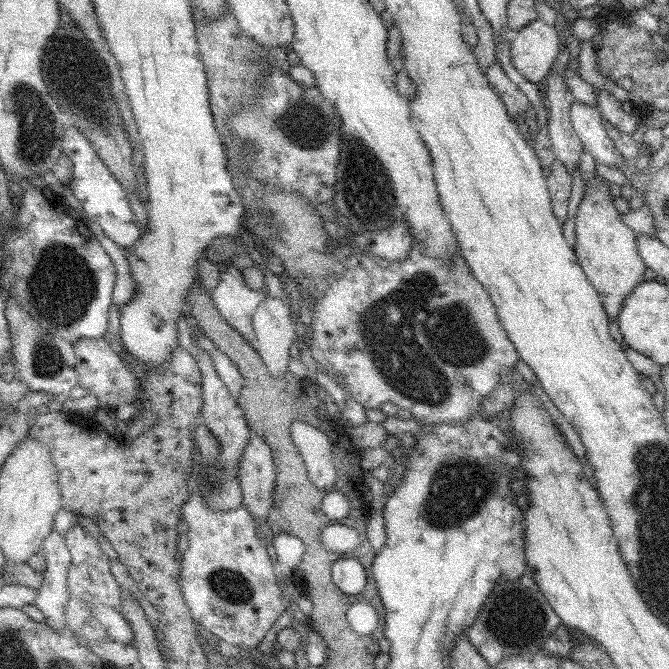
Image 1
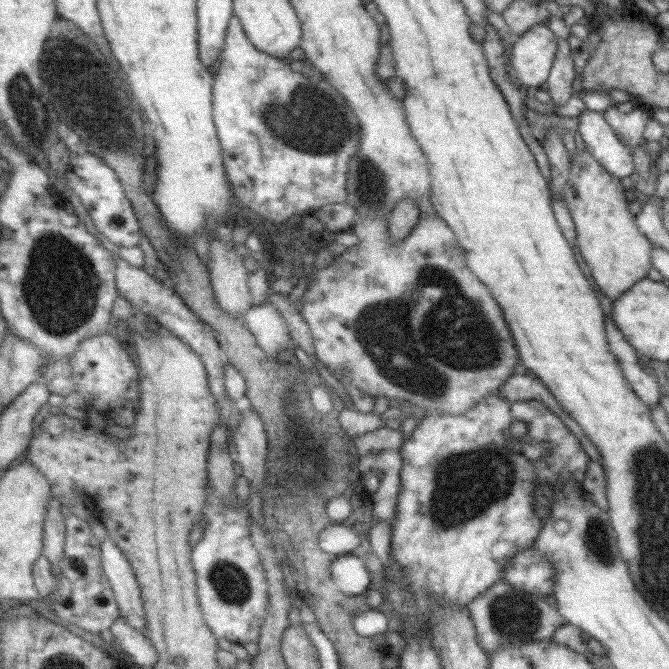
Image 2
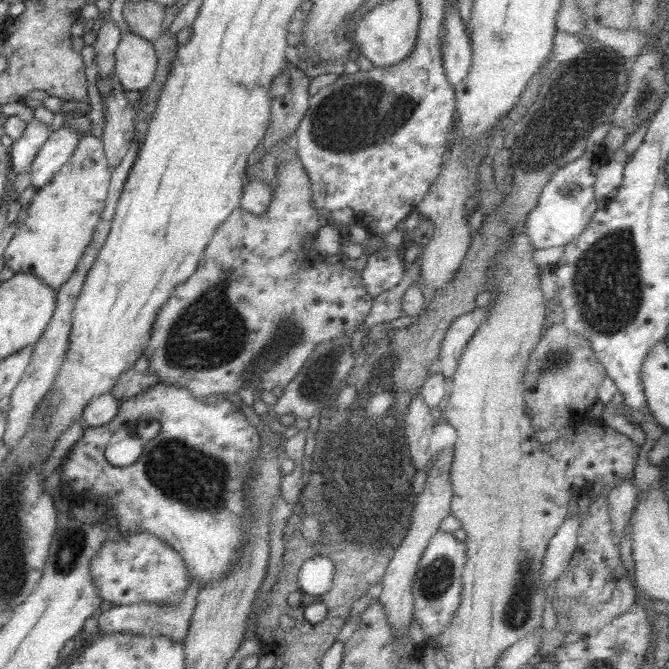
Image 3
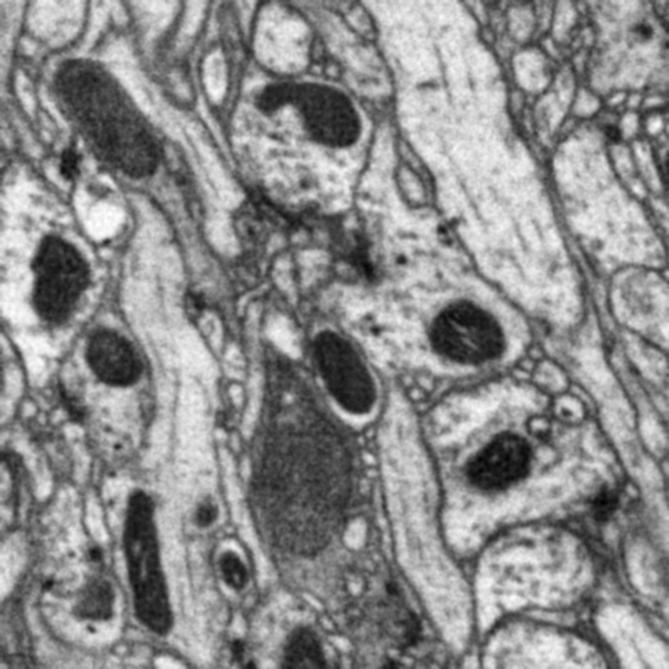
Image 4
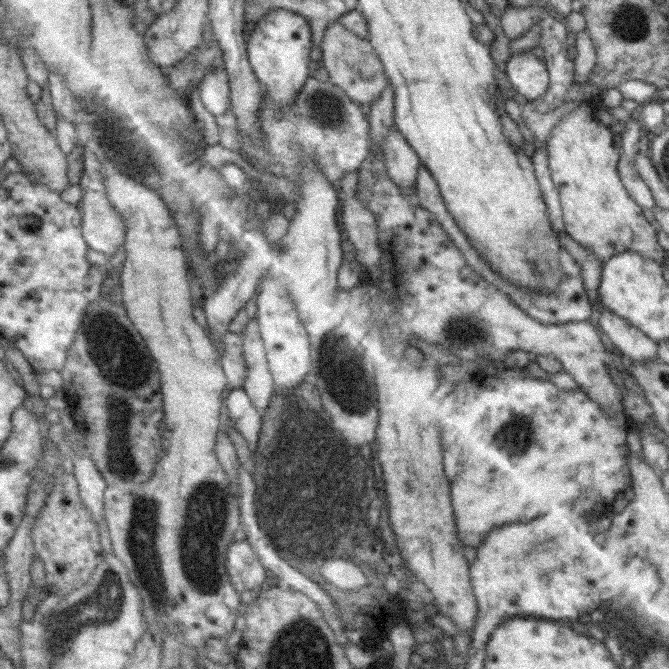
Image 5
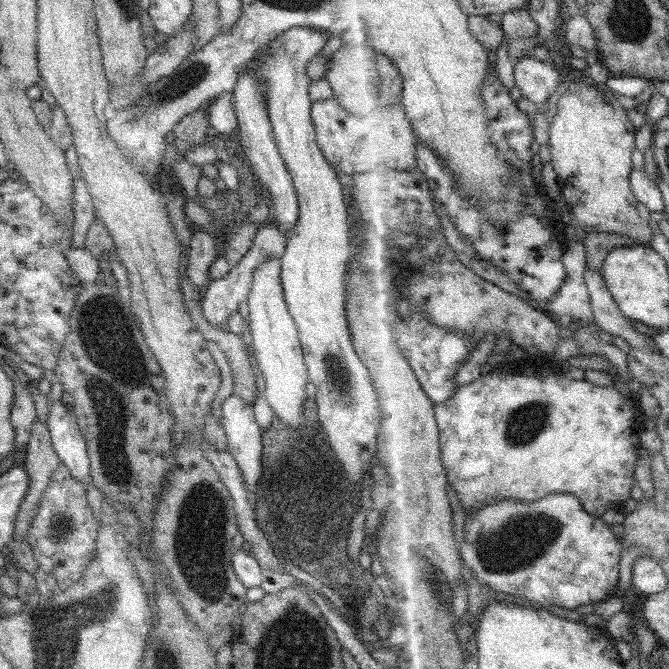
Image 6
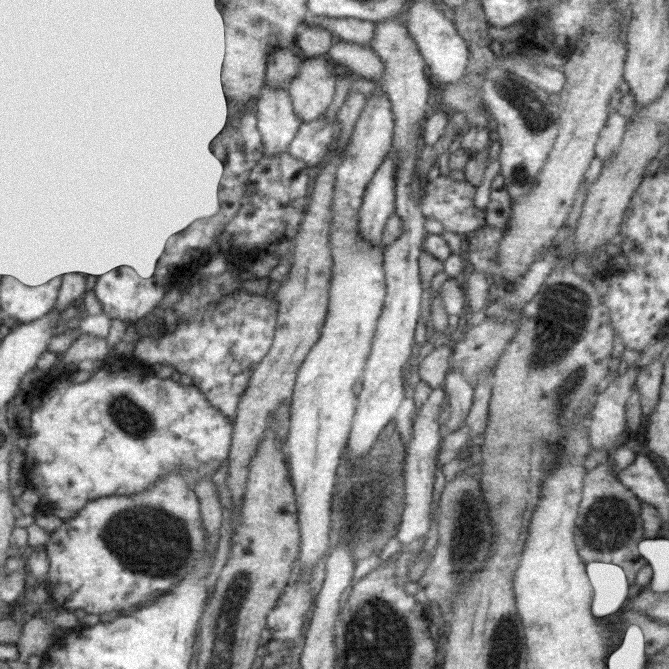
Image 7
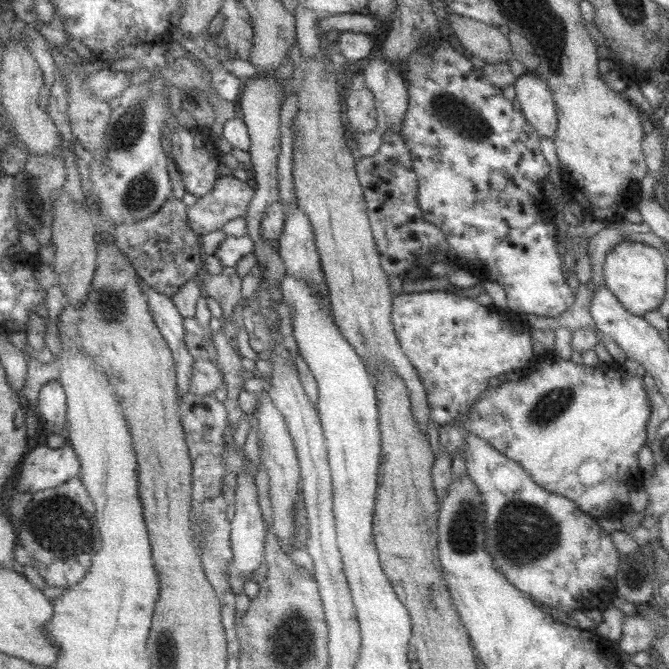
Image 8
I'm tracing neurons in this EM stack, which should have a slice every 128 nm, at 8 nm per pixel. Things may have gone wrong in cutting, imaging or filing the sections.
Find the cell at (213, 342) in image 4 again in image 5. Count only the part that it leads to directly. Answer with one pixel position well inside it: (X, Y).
(221, 308)

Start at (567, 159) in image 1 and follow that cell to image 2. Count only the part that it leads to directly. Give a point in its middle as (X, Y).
(561, 76)

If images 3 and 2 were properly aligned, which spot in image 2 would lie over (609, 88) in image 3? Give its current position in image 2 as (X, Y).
(59, 88)

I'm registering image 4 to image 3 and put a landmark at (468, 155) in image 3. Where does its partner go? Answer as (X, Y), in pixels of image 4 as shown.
(200, 155)

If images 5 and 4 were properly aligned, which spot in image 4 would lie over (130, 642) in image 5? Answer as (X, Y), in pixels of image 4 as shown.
(126, 638)

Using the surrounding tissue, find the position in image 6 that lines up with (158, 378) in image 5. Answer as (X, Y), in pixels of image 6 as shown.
(155, 380)

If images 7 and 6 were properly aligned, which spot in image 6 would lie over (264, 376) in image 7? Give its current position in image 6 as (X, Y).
(401, 370)

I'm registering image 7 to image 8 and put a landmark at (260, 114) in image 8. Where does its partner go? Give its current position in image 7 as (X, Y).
(408, 114)

